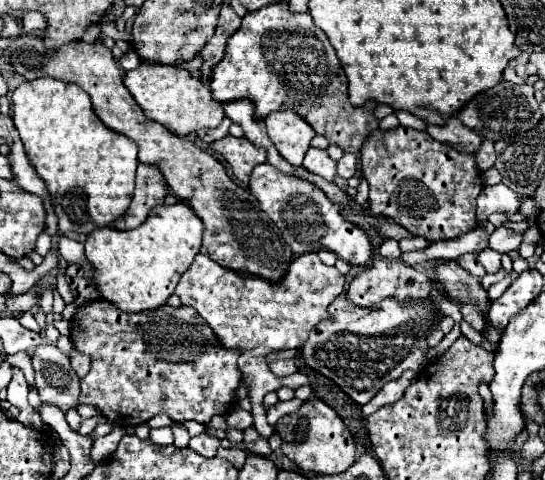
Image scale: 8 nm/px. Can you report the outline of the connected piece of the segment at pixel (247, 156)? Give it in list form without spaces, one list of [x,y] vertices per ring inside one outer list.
[[[226,135],[224,139],[212,143],[210,149],[226,159],[226,163],[232,167],[234,177],[242,183],[248,183],[252,169],[258,163],[266,161],[266,151],[262,147],[254,147],[246,137],[236,139],[232,135]]]

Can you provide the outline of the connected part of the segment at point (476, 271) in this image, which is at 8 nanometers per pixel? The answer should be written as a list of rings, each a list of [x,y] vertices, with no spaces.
[[[464,253],[464,255],[460,255],[460,257],[456,259],[456,263],[458,263],[460,267],[464,267],[470,275],[482,277],[482,275],[486,273],[486,271],[484,271],[484,267],[480,267],[480,263],[478,263],[476,255],[472,255],[472,253]]]

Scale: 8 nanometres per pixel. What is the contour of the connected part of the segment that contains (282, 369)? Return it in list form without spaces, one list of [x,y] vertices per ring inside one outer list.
[[[282,359],[282,361],[272,361],[270,363],[270,371],[278,377],[286,377],[286,375],[292,375],[298,371],[294,359]]]

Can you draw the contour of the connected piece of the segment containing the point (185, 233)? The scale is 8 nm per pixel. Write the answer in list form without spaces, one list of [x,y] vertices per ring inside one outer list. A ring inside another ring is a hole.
[[[184,203],[152,209],[148,219],[130,231],[114,231],[112,227],[96,229],[88,235],[84,251],[94,269],[100,297],[124,313],[140,313],[166,305],[182,273],[198,255],[202,247],[202,233],[202,221]]]

